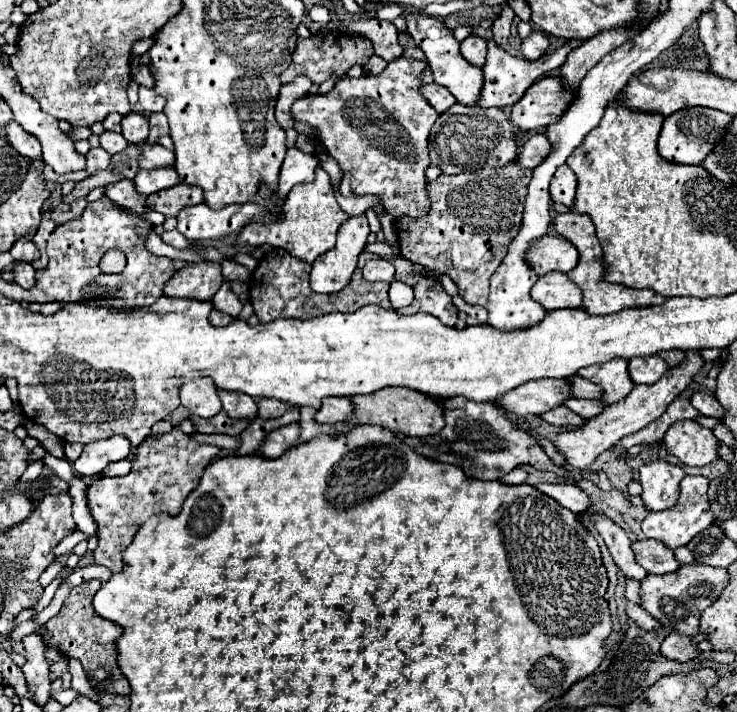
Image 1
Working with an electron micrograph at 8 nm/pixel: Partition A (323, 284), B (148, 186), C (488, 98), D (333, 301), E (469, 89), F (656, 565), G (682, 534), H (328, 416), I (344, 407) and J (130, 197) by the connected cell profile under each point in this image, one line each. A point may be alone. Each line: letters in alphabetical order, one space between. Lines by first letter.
A
B
C
D
E
F
G
H I
J

